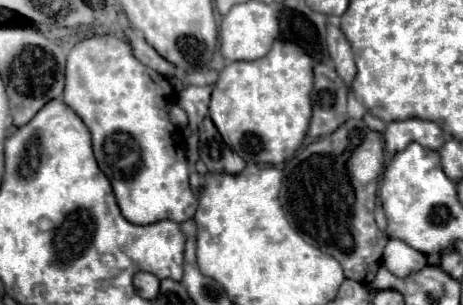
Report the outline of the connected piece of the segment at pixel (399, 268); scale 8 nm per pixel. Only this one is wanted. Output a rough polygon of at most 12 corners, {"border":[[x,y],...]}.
{"border":[[388,240],[382,264],[392,274],[426,266],[426,256],[402,240]]}

